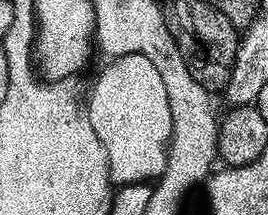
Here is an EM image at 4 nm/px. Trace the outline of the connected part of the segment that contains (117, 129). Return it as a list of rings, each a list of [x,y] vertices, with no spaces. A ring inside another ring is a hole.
[[[128,52],[108,64],[100,73],[96,83],[89,90],[86,103],[88,120],[102,141],[107,151],[108,175],[113,184],[129,187],[143,184],[144,180],[158,179],[168,167],[168,103],[167,86],[163,84],[162,75],[154,64],[148,62],[144,55],[134,55]]]

